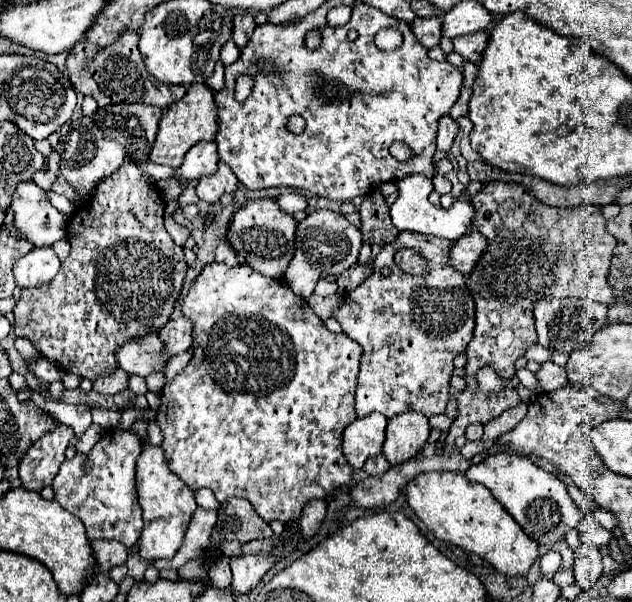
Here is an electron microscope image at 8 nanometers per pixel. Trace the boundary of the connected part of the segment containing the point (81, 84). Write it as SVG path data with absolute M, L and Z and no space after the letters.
M125 32L119 38L119 42L103 50L99 46L93 46L91 42L81 40L69 52L67 58L67 74L73 88L85 96L93 96L99 102L99 106L107 106L115 102L143 102L159 108L169 108L171 104L179 102L185 94L185 88L163 84L157 78L153 78L143 64L143 58L137 50L137 42L139 36L135 32Z

